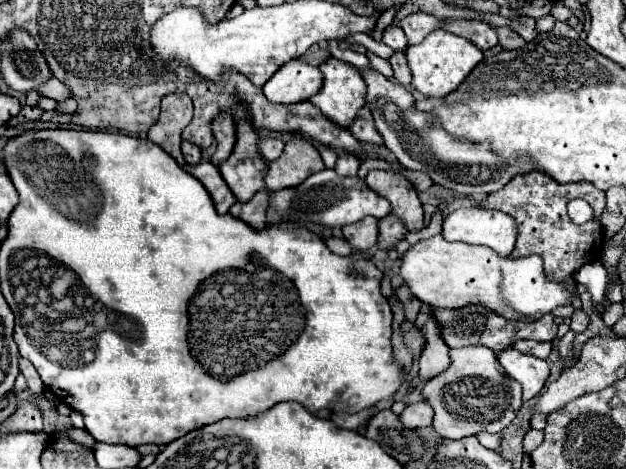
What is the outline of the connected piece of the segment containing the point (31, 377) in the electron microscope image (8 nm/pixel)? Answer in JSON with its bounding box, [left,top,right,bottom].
[19,358,45,392]

